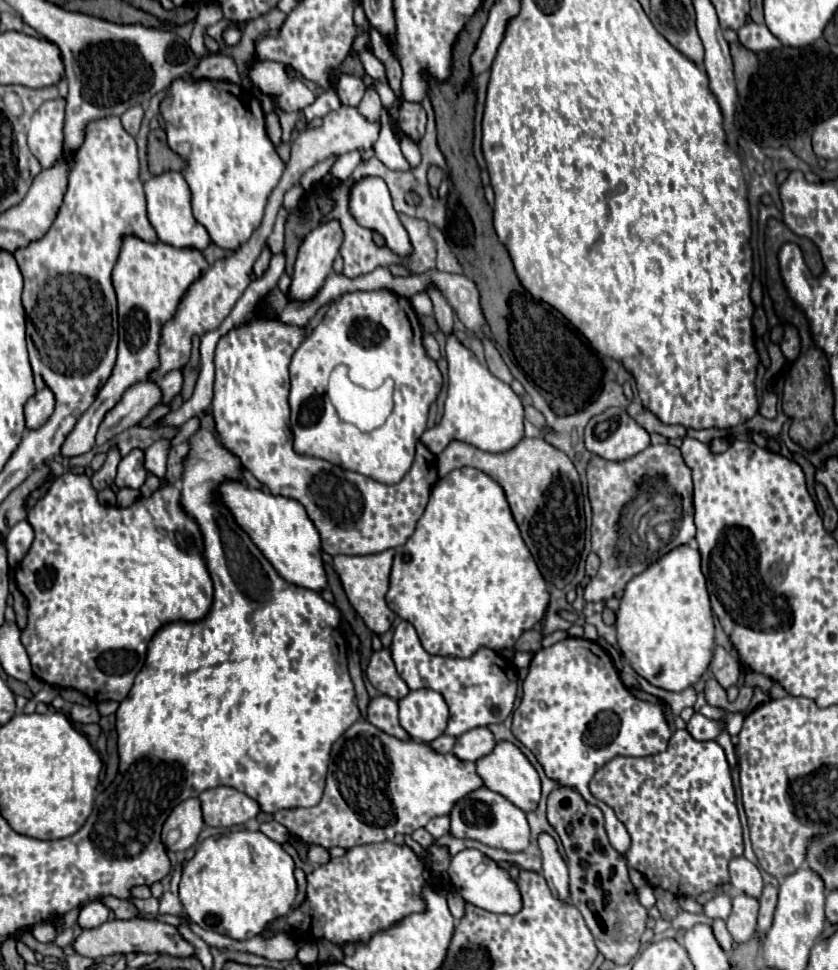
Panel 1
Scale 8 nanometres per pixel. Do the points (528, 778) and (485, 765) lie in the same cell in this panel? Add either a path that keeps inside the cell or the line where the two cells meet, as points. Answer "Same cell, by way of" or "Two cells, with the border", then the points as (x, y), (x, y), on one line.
Same cell, by way of (530, 785)

